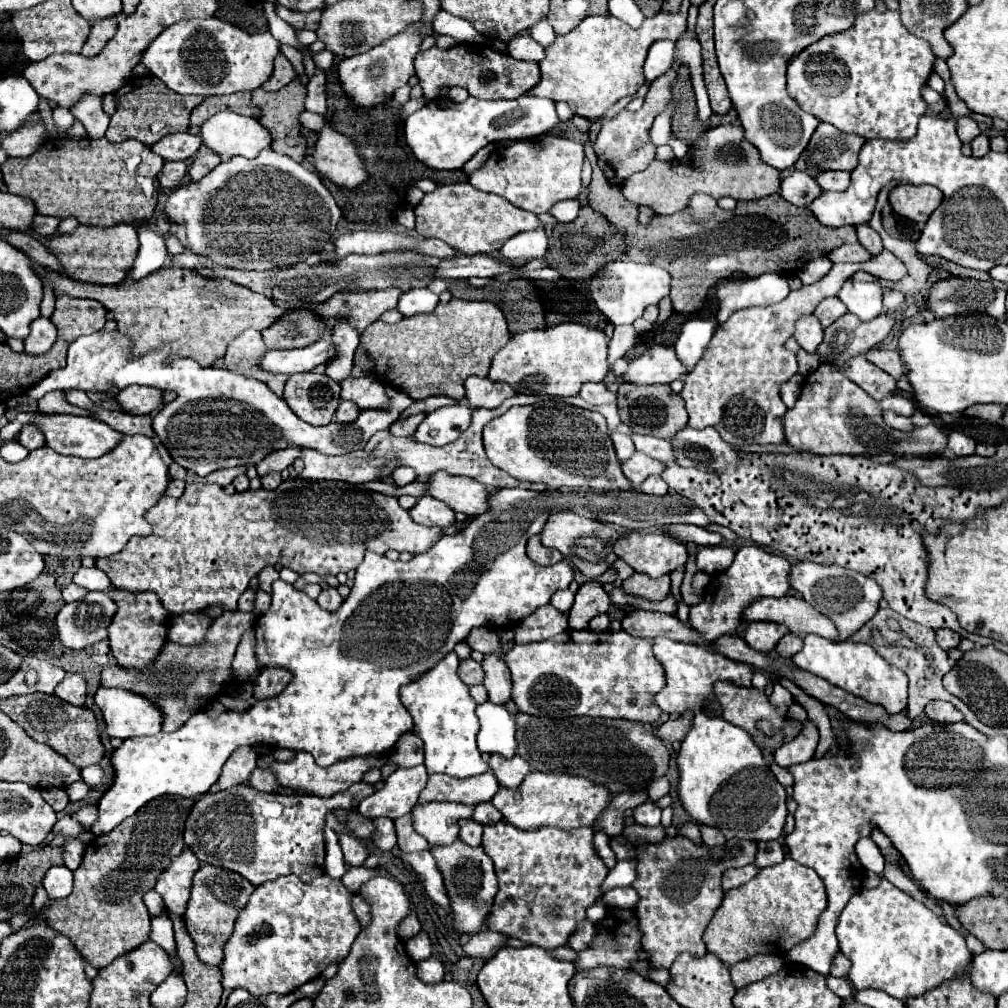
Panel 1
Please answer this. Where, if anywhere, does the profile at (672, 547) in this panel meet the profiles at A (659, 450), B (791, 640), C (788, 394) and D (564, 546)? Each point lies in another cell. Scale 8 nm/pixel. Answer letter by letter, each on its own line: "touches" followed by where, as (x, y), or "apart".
A: apart
B: apart
C: apart
D: touches (613, 547)

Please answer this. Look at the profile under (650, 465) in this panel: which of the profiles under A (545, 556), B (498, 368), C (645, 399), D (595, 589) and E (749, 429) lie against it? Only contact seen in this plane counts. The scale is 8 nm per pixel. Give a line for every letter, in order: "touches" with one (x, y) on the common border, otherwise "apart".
A: apart
B: apart
C: apart
D: apart
E: apart

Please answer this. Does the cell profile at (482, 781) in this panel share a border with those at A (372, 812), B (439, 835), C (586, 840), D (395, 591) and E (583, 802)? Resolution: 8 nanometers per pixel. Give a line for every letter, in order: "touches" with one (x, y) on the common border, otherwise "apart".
A: touches (423, 788)
B: touches (447, 800)
C: apart
D: touches (459, 776)
E: touches (494, 793)

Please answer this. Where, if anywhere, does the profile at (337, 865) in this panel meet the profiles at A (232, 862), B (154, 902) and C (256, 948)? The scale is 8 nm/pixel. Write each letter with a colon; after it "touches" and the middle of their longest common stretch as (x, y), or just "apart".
A: touches (324, 848)
B: apart
C: touches (330, 877)

